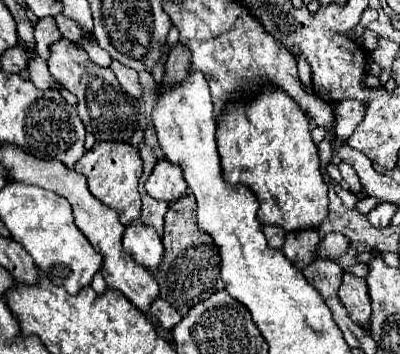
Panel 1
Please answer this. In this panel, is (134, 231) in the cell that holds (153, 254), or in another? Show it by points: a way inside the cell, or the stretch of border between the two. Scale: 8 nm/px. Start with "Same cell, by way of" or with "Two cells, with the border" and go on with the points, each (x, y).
Same cell, by way of (153, 253)

